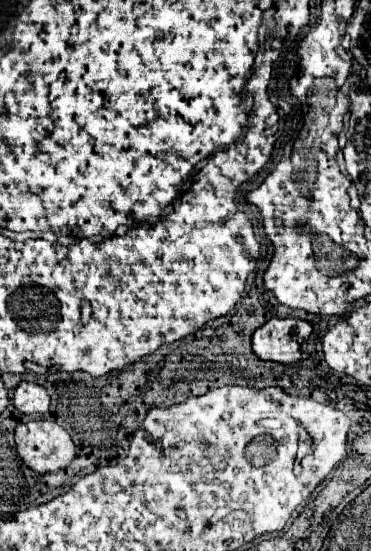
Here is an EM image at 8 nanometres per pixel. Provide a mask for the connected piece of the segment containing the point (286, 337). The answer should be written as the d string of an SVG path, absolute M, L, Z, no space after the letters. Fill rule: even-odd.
M272 317L252 335L252 349L264 361L296 363L300 359L298 339L308 339L312 325L304 319Z

